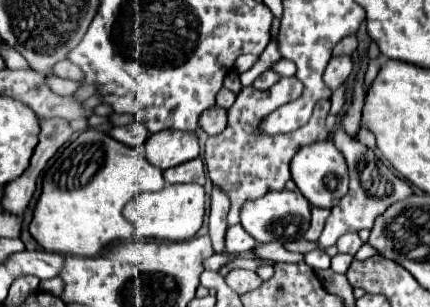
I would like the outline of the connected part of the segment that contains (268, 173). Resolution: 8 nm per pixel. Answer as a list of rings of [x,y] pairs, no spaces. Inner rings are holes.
[[[281,77],[267,91],[255,91],[253,87],[245,87],[237,95],[233,107],[229,109],[229,123],[225,131],[207,139],[205,143],[207,173],[211,181],[223,187],[223,191],[231,199],[231,211],[227,215],[229,225],[239,223],[239,209],[247,199],[257,199],[265,195],[265,191],[271,191],[271,189],[281,191],[285,187],[285,183],[291,179],[291,171],[289,171],[291,159],[301,147],[327,139],[329,133],[325,131],[325,117],[329,113],[329,99],[321,99],[315,105],[309,123],[299,127],[297,131],[283,133],[283,135],[267,135],[261,131],[263,119],[269,113],[273,113],[273,109],[289,101],[295,101],[301,95],[303,95],[303,83],[297,77]]]

